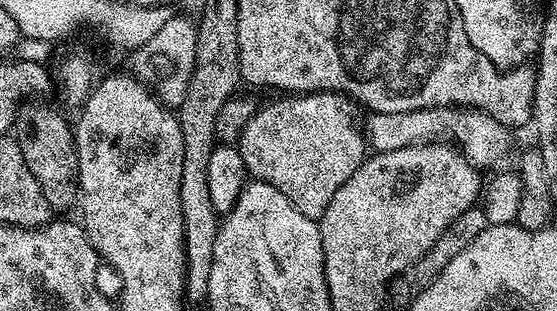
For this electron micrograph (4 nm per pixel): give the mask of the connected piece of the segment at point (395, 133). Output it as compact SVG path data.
M433 107L423 111L408 113L380 113L375 111L367 114L364 122L364 134L369 146L375 152L395 151L405 147L415 147L418 143L437 143L449 141L457 146L462 156L472 166L485 169L502 163L510 155L511 128L496 121L487 111L475 111L460 107Z

